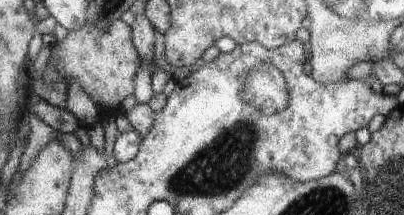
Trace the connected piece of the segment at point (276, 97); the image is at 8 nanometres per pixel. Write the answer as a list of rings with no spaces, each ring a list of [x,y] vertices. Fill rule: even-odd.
[[[260,64],[252,76],[248,76],[248,86],[244,88],[244,100],[252,108],[260,108],[268,116],[282,112],[288,104],[290,91],[287,88],[283,73],[272,64]]]

